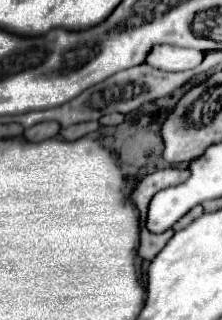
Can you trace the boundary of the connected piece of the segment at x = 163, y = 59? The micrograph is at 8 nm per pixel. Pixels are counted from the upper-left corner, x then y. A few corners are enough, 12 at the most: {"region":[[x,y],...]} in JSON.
{"region":[[155,46],[147,64],[159,70],[183,72],[203,62],[193,48]]}

